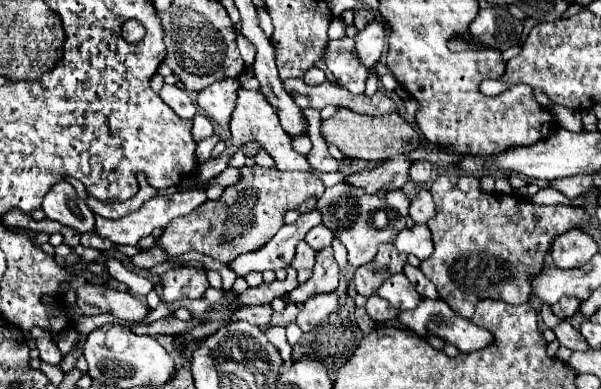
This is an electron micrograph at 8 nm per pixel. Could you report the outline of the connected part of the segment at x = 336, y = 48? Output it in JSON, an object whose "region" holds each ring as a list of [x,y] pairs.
{"region":[[[354,38],[332,40],[326,48],[324,62],[326,62],[328,70],[336,76],[340,86],[348,88],[354,94],[362,94],[366,88],[368,76],[376,74],[376,70],[374,70],[374,66],[364,68],[364,64],[360,64],[354,44],[356,44]]]}

